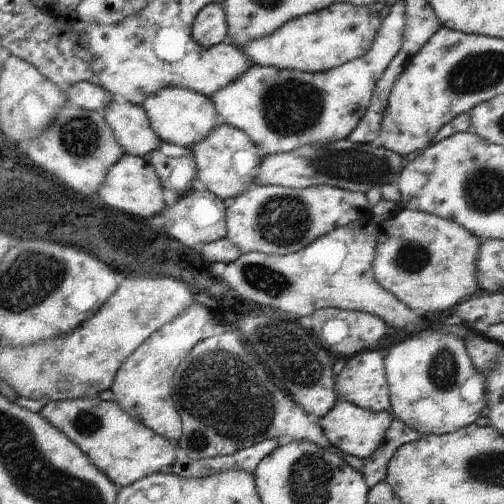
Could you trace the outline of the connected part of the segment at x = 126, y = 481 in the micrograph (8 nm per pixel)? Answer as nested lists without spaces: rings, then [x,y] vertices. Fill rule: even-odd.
[[[99,397],[48,401],[39,413],[79,446],[94,466],[118,488],[128,486],[144,476],[169,470],[176,460],[177,445],[133,419],[114,401],[104,401]]]

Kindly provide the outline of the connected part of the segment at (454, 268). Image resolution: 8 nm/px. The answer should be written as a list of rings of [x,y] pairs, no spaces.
[[[400,209],[394,218],[380,222],[376,227],[380,230],[380,234],[376,238],[376,258],[372,262],[372,274],[384,290],[394,294],[408,308],[423,314],[444,312],[471,296],[483,293],[478,282],[478,270],[476,270],[483,239],[470,234],[464,226],[424,211]]]

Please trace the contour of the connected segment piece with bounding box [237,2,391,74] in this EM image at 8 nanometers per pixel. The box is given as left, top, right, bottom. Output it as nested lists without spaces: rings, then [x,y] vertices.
[[[376,2],[370,6],[356,6],[350,3],[332,4],[328,8],[296,17],[270,36],[252,40],[246,46],[237,46],[250,58],[254,65],[276,67],[305,73],[319,73],[342,66],[345,62],[362,58],[376,38],[382,22],[390,14],[388,2]]]

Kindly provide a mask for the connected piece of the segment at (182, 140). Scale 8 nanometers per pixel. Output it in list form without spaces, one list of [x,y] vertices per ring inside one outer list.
[[[164,88],[156,94],[150,94],[141,106],[148,116],[152,130],[161,141],[180,147],[194,146],[202,142],[218,126],[220,114],[214,108],[214,102],[207,96],[198,94],[188,88]]]

